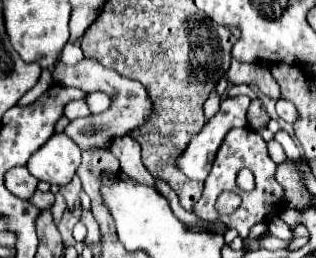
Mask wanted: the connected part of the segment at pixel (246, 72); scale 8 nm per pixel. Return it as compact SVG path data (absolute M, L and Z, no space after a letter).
M233 60L227 76L229 76L229 80L233 84L257 86L263 94L267 94L271 98L279 98L279 84L275 82L275 78L271 76L267 66L261 66L261 64L243 64L243 62Z

